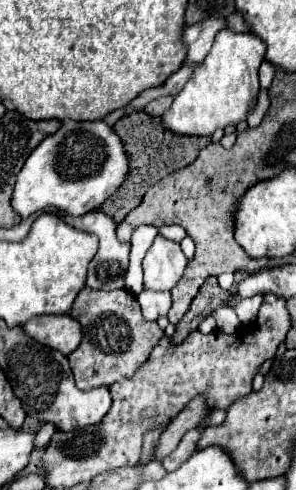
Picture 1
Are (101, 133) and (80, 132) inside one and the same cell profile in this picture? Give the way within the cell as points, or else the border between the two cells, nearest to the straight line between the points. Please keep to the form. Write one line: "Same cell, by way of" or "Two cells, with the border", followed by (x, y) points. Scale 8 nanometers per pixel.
Same cell, by way of (90, 128)

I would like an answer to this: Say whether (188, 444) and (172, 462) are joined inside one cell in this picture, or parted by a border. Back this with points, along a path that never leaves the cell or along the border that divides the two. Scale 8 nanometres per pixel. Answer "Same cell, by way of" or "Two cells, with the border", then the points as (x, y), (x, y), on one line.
Same cell, by way of (178, 456)

